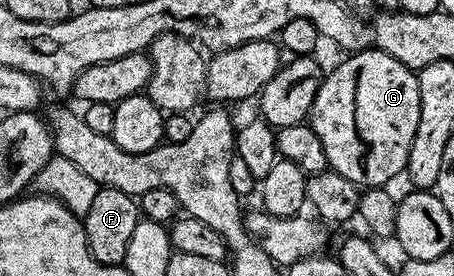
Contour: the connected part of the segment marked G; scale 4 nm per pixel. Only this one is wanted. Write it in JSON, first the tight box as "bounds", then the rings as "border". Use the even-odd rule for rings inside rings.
{"bounds":[308,49,420,188],"border":[[[367,49],[345,56],[339,67],[325,72],[308,125],[320,137],[326,150],[329,170],[358,184],[359,188],[384,187],[396,173],[406,170],[412,141],[420,125],[420,85],[417,74],[386,51]]]}

